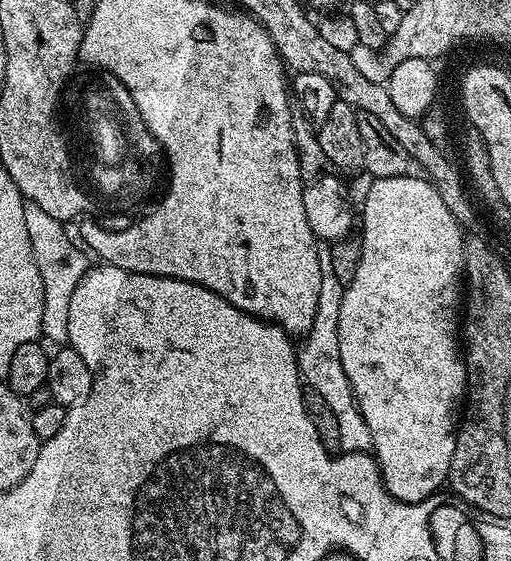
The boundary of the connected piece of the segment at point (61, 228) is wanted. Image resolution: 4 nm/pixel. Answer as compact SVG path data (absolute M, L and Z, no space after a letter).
M26 202L23 217L27 219L27 236L31 240L31 252L35 256L35 264L39 264L39 276L43 276L43 324L42 335L57 344L68 343L67 316L71 304L71 292L83 280L83 276L91 268L90 255L68 234L66 223L55 220L48 212L43 212L39 204Z

